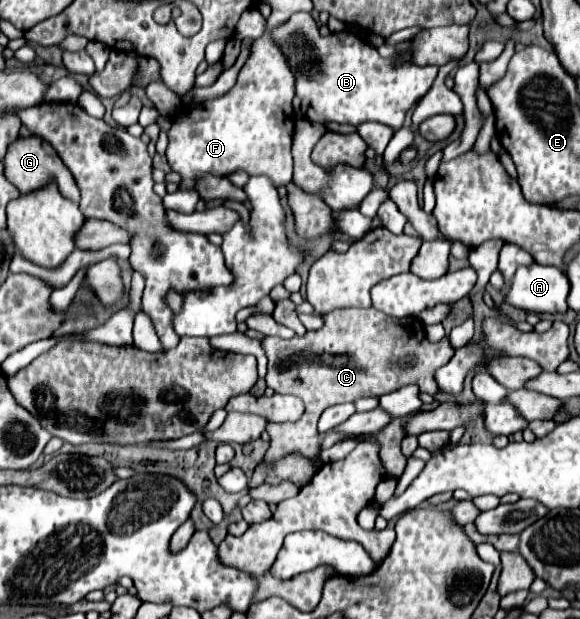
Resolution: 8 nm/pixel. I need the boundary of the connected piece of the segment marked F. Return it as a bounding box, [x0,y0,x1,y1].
[166,38,296,188]

